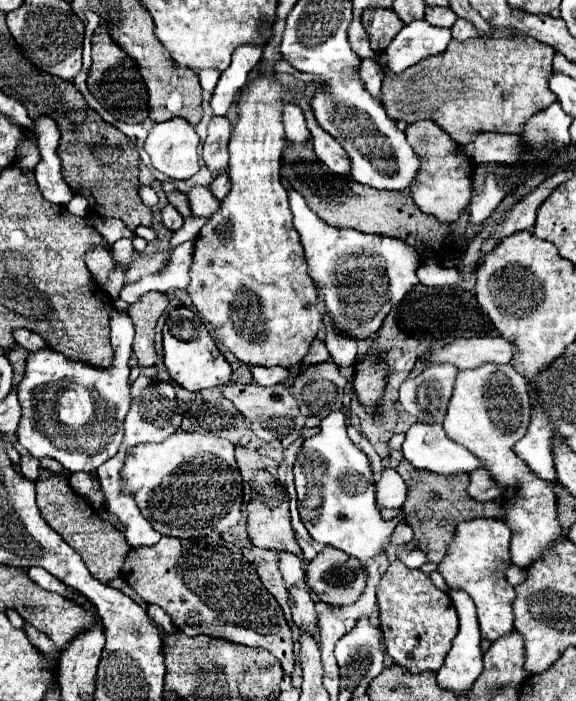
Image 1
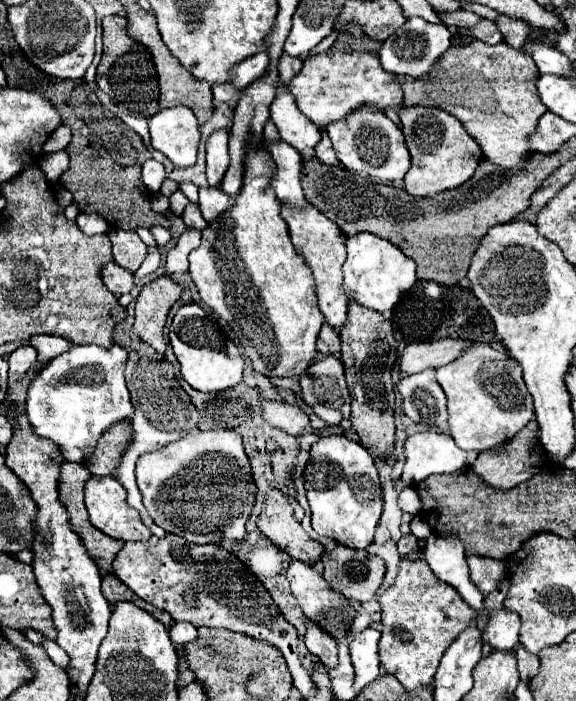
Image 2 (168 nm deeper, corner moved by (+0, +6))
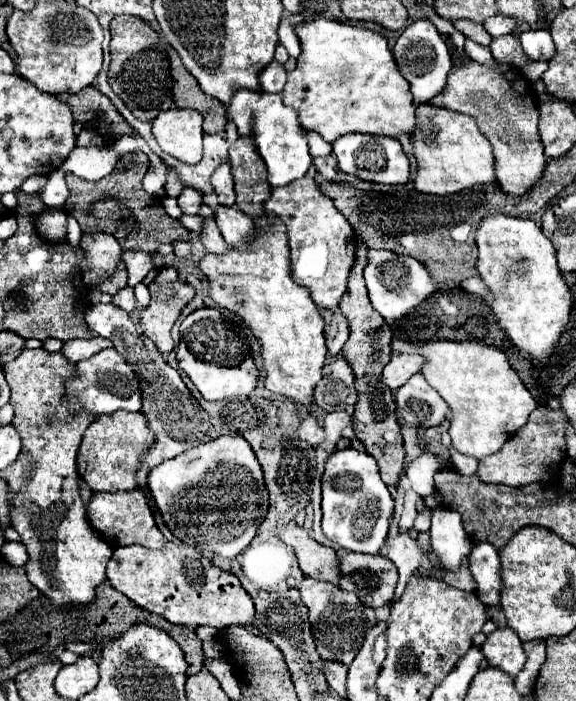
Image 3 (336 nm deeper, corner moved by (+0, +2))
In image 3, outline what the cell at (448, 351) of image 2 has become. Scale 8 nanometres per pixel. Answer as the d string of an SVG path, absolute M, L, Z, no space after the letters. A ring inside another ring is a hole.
M393 355L391 361L385 365L381 379L391 389L391 393L395 393L401 385L407 383L411 375L419 373L421 365L423 365L423 357L419 355Z

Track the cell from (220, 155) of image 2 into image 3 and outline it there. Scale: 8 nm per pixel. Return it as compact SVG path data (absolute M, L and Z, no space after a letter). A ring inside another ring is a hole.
M223 163L223 165L217 167L217 171L211 177L211 183L215 187L219 205L233 207L235 205L235 191L233 191L233 177L231 177L229 163Z

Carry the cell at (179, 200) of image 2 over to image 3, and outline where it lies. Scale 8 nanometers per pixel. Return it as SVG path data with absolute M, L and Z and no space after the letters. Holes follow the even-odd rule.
M185 187L177 201L179 201L179 207L183 209L183 213L187 213L187 215L199 215L199 209L203 205L203 193L199 189Z

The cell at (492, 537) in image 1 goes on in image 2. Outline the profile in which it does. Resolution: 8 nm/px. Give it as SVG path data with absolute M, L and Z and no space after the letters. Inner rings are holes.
M507 609L489 613L487 625L483 629L483 641L487 641L493 649L511 651L519 643L519 625L519 615Z

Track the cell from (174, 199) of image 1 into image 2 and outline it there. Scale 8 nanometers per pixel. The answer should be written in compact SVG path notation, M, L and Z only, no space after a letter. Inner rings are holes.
M189 203L187 209L183 211L181 219L185 221L187 227L195 227L195 229L201 229L201 231L207 227L207 221L201 217L201 211L199 211L197 203Z

